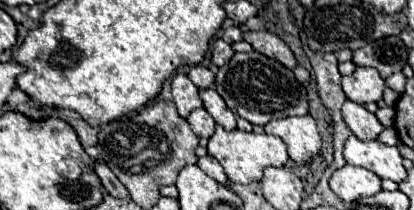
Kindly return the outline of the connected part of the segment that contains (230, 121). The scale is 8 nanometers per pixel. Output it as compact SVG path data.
M212 88L200 90L200 98L204 102L204 108L208 110L208 114L216 120L216 124L220 124L226 130L234 130L236 128L236 116L228 110L228 106L224 104L224 100L220 98L220 94Z

